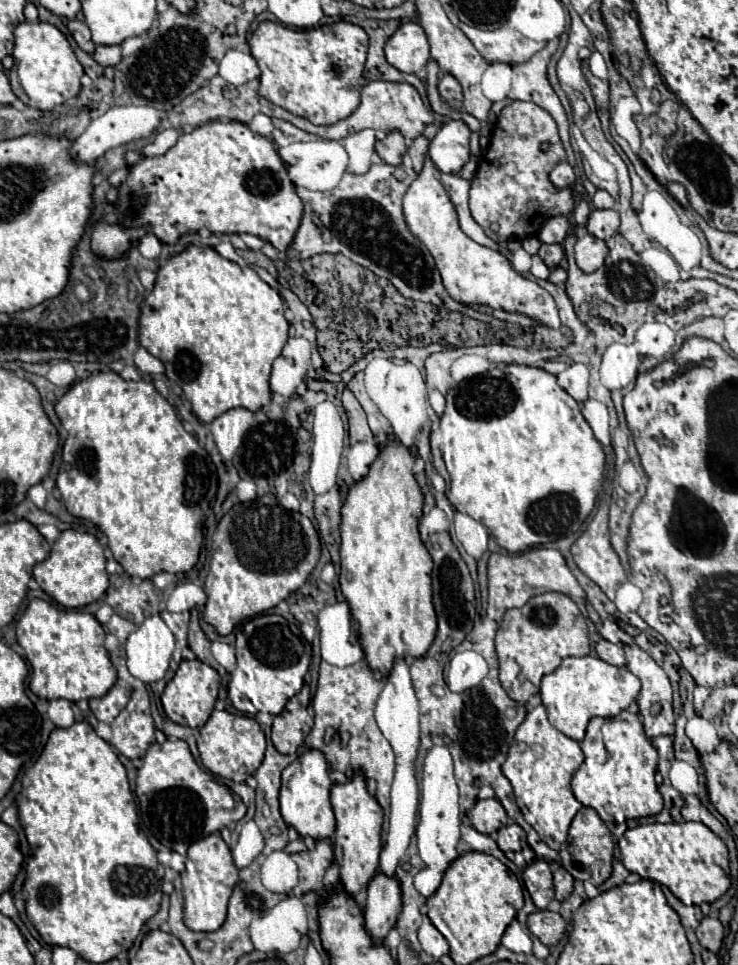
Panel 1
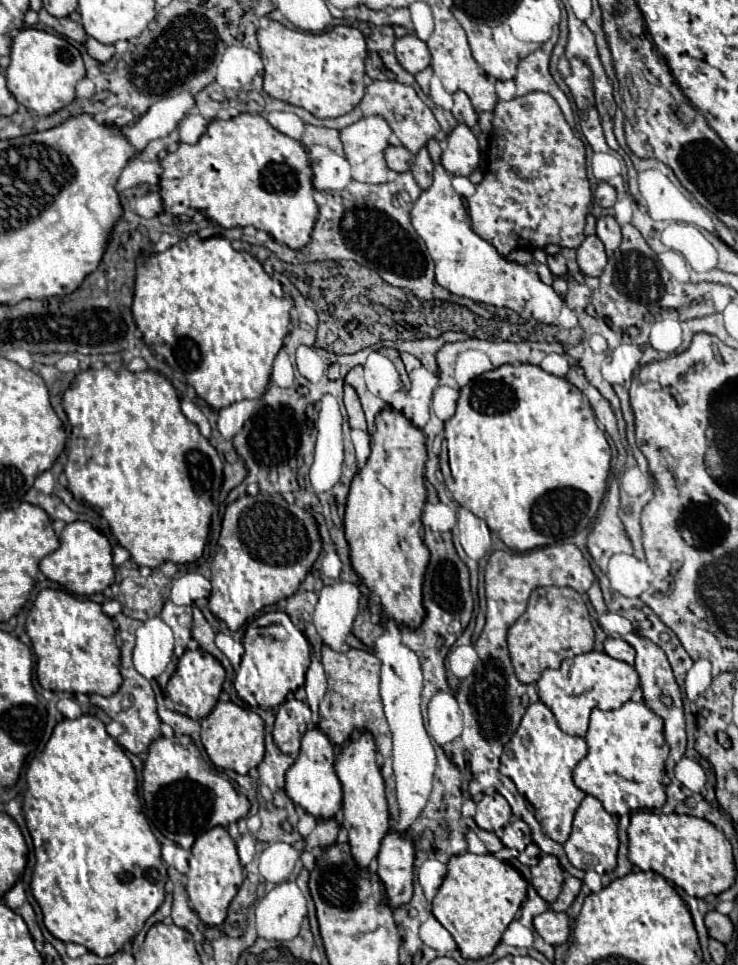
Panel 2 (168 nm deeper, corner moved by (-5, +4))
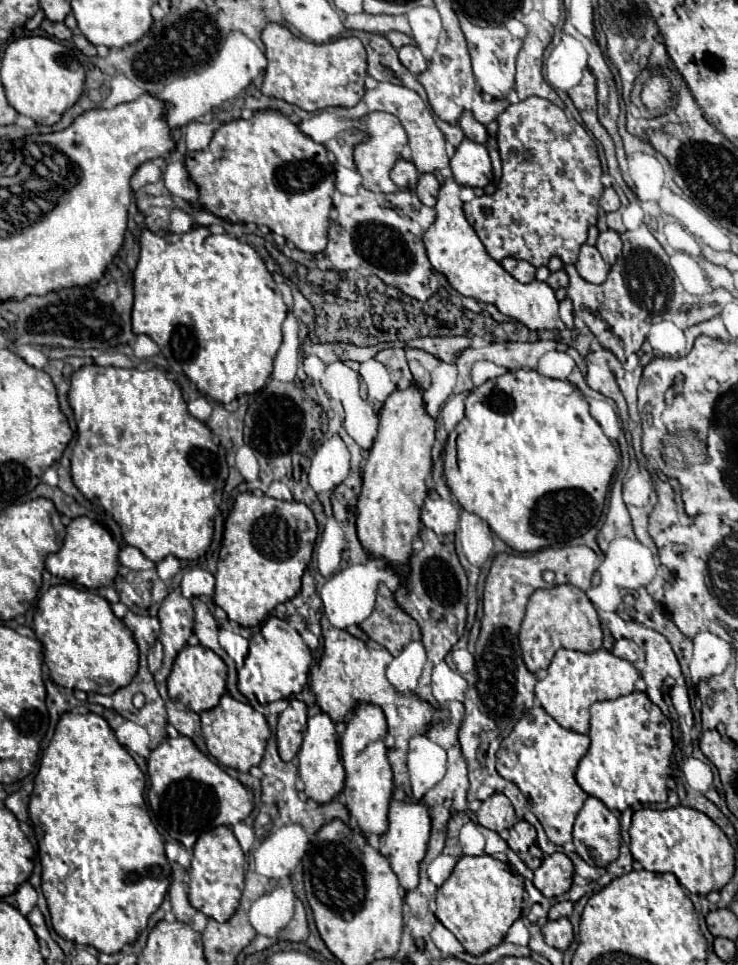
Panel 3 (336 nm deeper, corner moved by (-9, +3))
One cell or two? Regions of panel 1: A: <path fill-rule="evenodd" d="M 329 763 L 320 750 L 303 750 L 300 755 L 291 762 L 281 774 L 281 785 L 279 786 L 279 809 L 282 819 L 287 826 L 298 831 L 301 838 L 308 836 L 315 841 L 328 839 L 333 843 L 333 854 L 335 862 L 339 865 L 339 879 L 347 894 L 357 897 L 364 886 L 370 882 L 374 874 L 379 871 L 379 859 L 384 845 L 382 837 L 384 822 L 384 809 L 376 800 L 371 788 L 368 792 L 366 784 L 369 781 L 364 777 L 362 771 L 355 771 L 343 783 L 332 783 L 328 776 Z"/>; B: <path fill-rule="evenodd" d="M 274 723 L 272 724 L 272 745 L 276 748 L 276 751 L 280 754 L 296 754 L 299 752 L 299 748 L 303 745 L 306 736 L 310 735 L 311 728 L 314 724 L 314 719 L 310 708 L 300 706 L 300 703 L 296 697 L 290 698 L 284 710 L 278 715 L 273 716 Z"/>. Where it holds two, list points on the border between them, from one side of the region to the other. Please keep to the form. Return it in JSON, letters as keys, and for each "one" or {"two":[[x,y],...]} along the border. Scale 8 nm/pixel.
{"A":{"two":[[333,783],[330,789],[330,803],[335,819],[332,839]]},"B":"one"}

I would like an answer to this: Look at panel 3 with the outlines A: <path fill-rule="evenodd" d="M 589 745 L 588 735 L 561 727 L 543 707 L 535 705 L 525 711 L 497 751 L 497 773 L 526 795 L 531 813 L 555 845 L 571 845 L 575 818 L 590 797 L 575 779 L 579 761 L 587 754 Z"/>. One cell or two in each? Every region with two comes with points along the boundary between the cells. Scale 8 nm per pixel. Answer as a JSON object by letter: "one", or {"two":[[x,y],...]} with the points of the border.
{"A":"one"}

